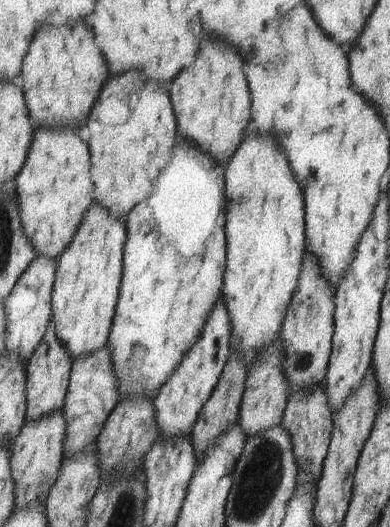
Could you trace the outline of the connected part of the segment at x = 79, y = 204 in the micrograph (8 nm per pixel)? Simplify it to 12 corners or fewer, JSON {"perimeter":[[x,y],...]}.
{"perimeter":[[38,127],[17,177],[38,257],[59,260],[96,202],[76,129]]}

